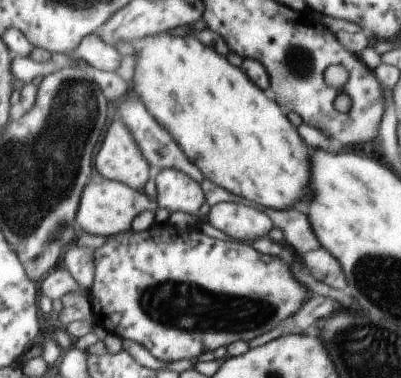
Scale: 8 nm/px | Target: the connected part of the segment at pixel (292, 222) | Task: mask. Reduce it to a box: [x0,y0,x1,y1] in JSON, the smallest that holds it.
[266,210,321,253]

